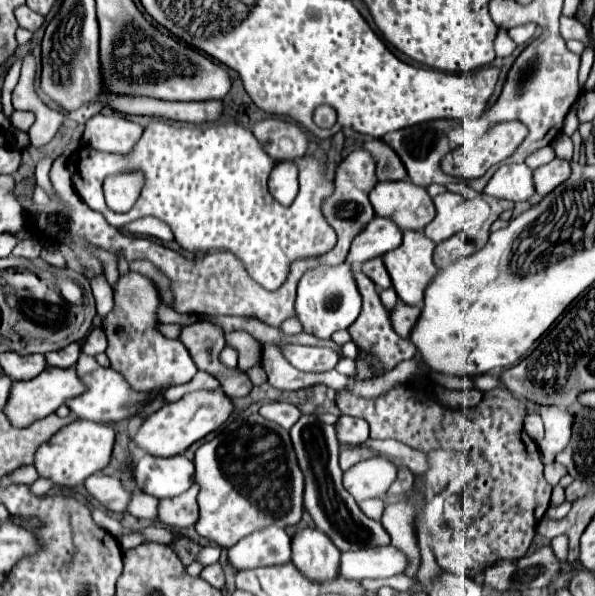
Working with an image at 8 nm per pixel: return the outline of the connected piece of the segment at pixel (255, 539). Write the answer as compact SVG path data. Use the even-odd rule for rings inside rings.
M266 527L244 537L228 549L228 563L236 569L256 569L264 565L290 563L290 535L280 527Z

